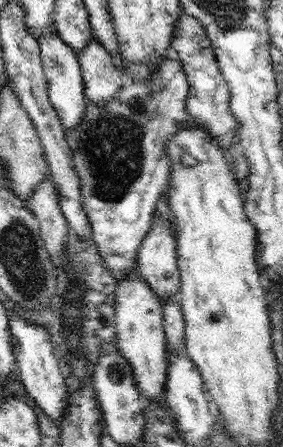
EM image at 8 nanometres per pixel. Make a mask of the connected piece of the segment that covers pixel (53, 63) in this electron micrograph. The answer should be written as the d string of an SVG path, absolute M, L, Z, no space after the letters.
M55 29L50 34L38 38L40 47L40 62L48 81L48 96L54 110L58 113L65 133L76 129L84 112L86 112L85 86L82 69L79 63L79 53L70 48Z

